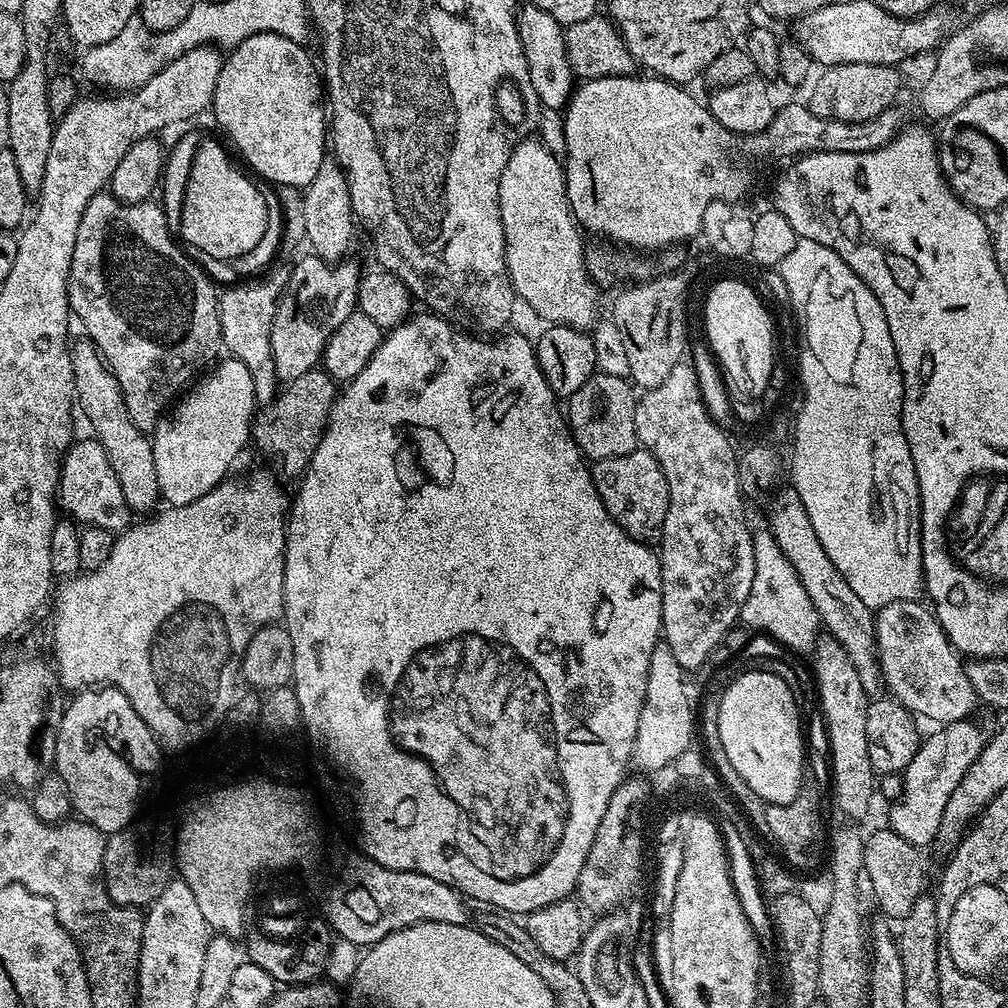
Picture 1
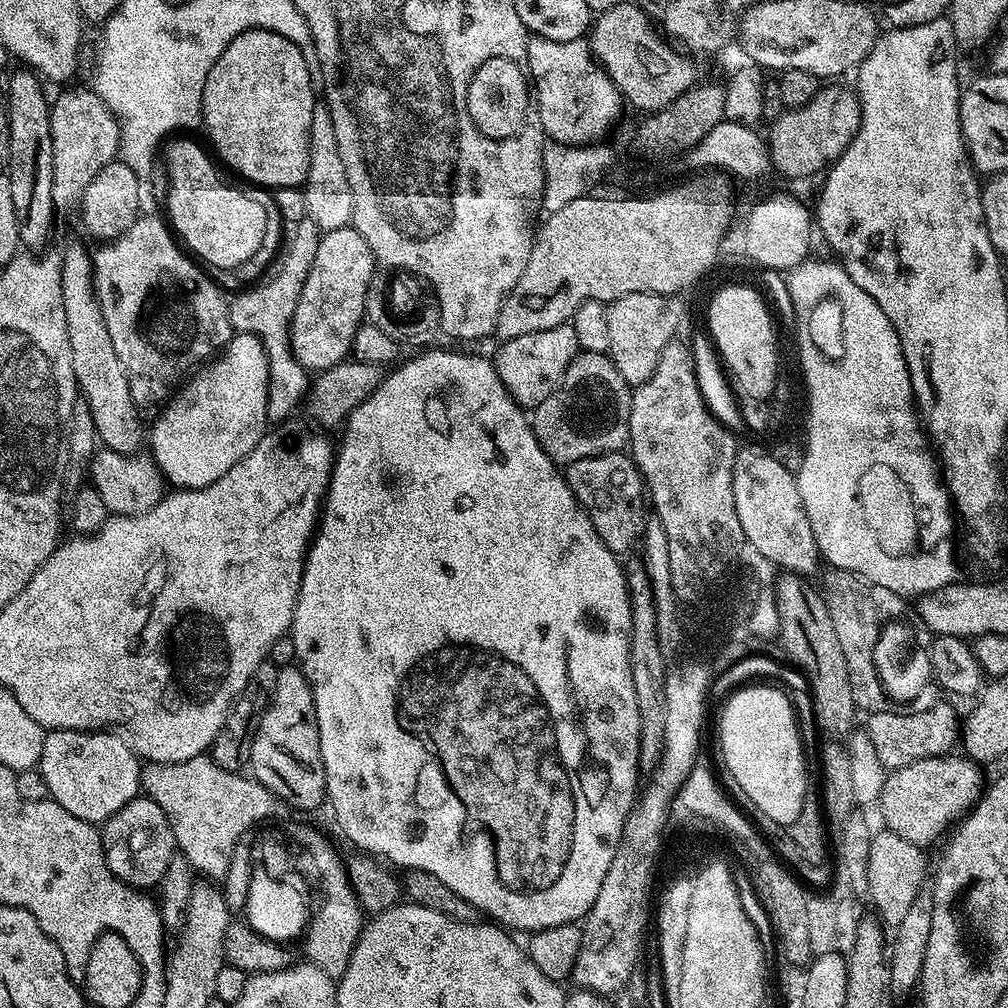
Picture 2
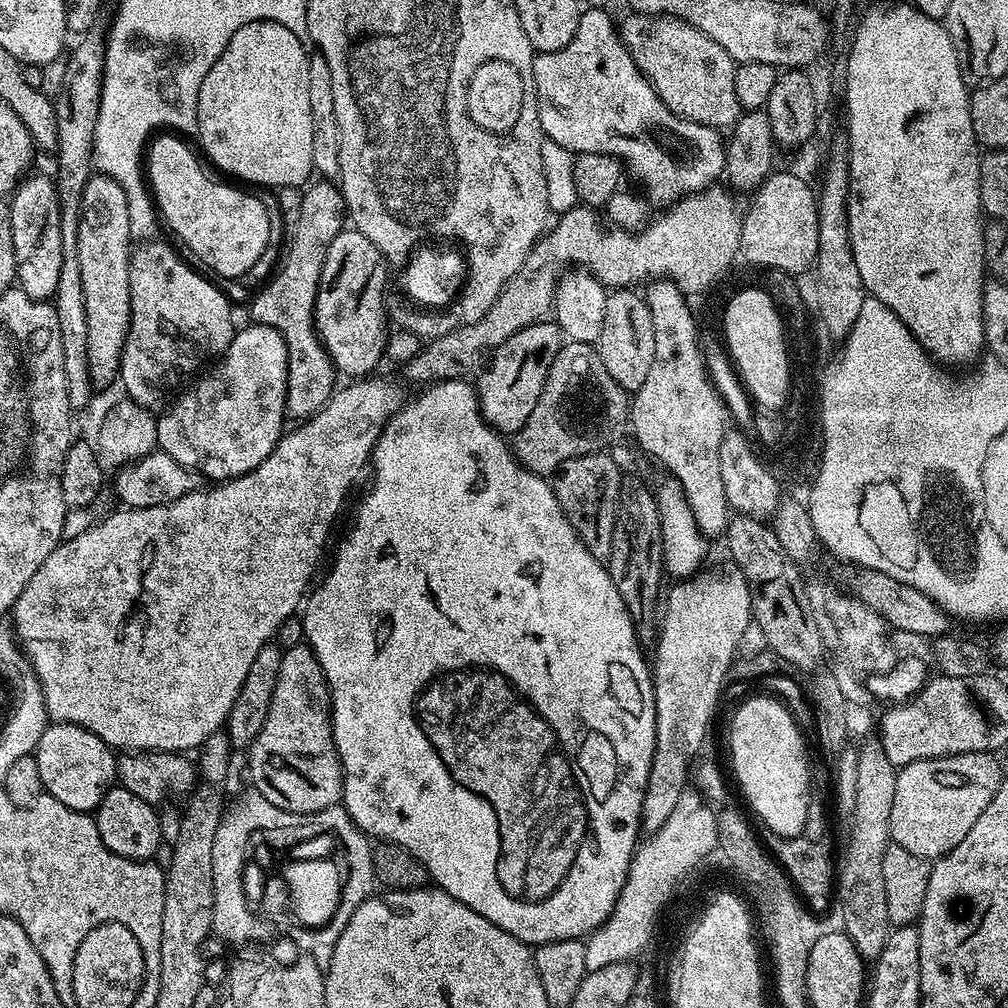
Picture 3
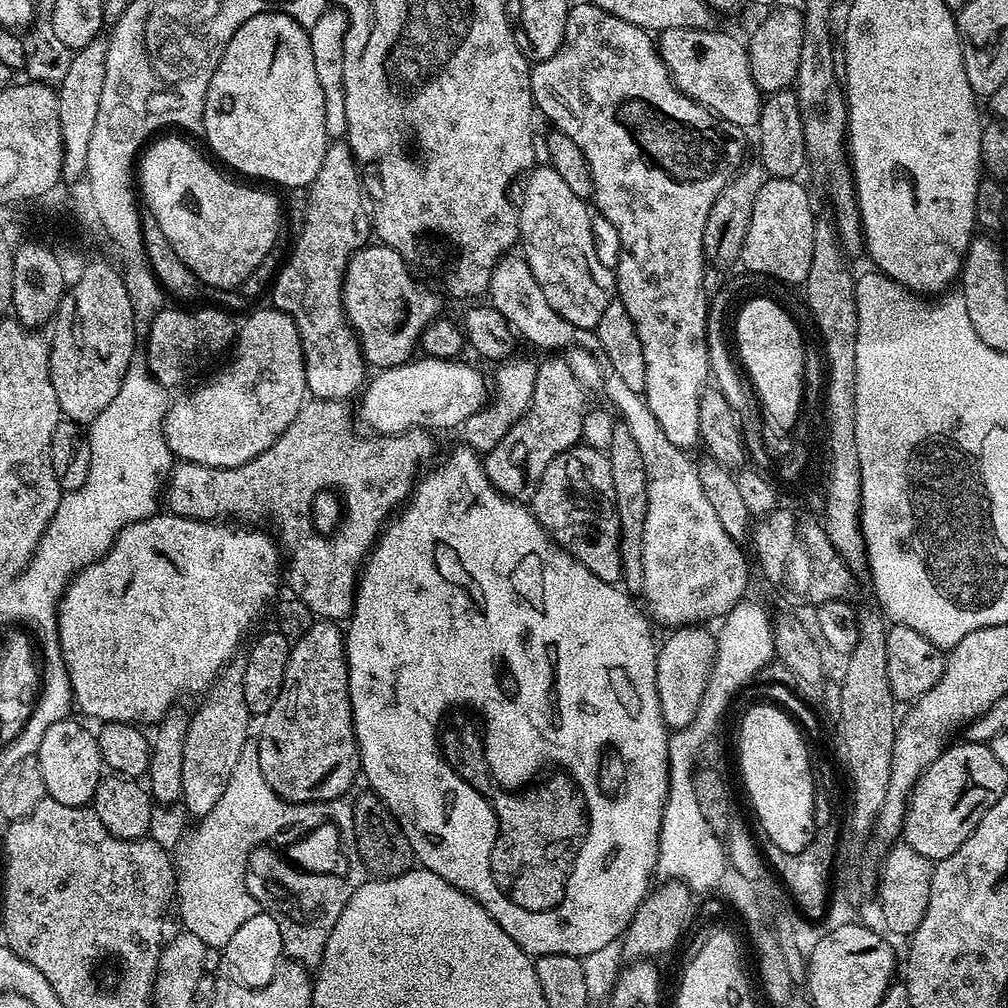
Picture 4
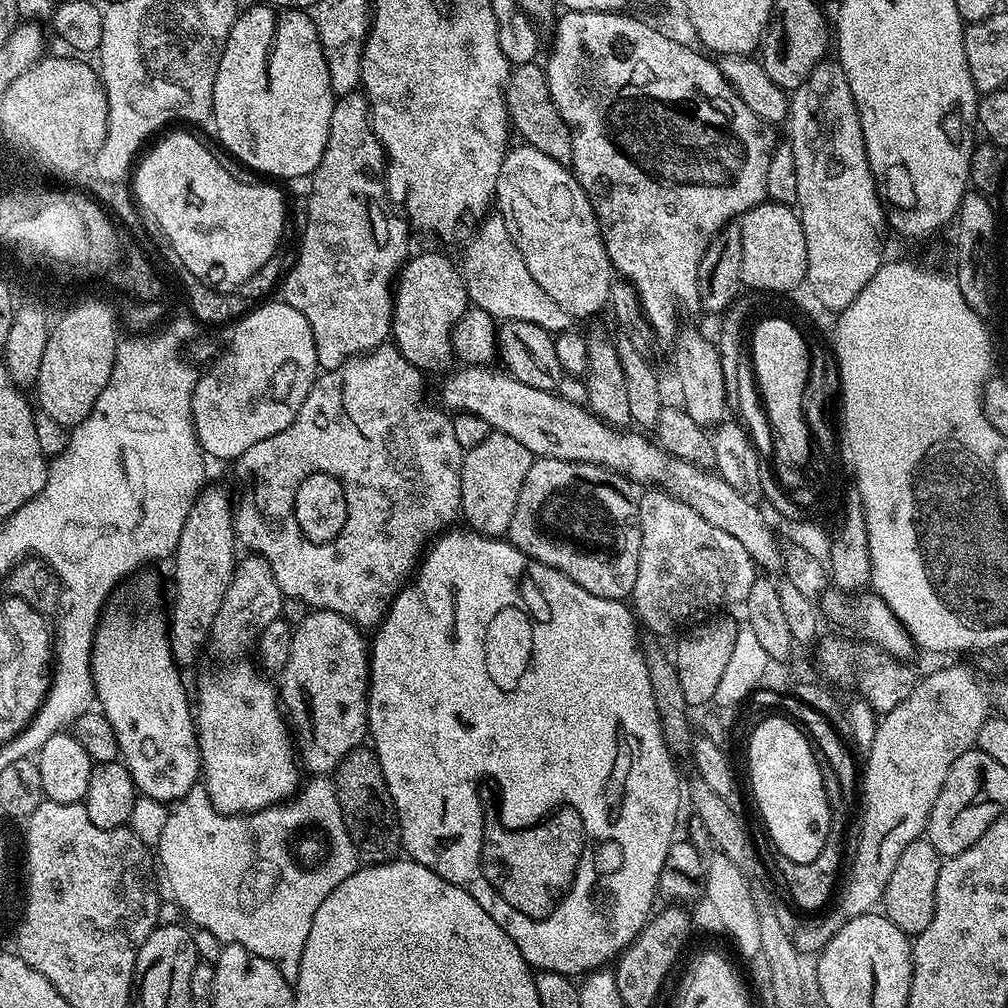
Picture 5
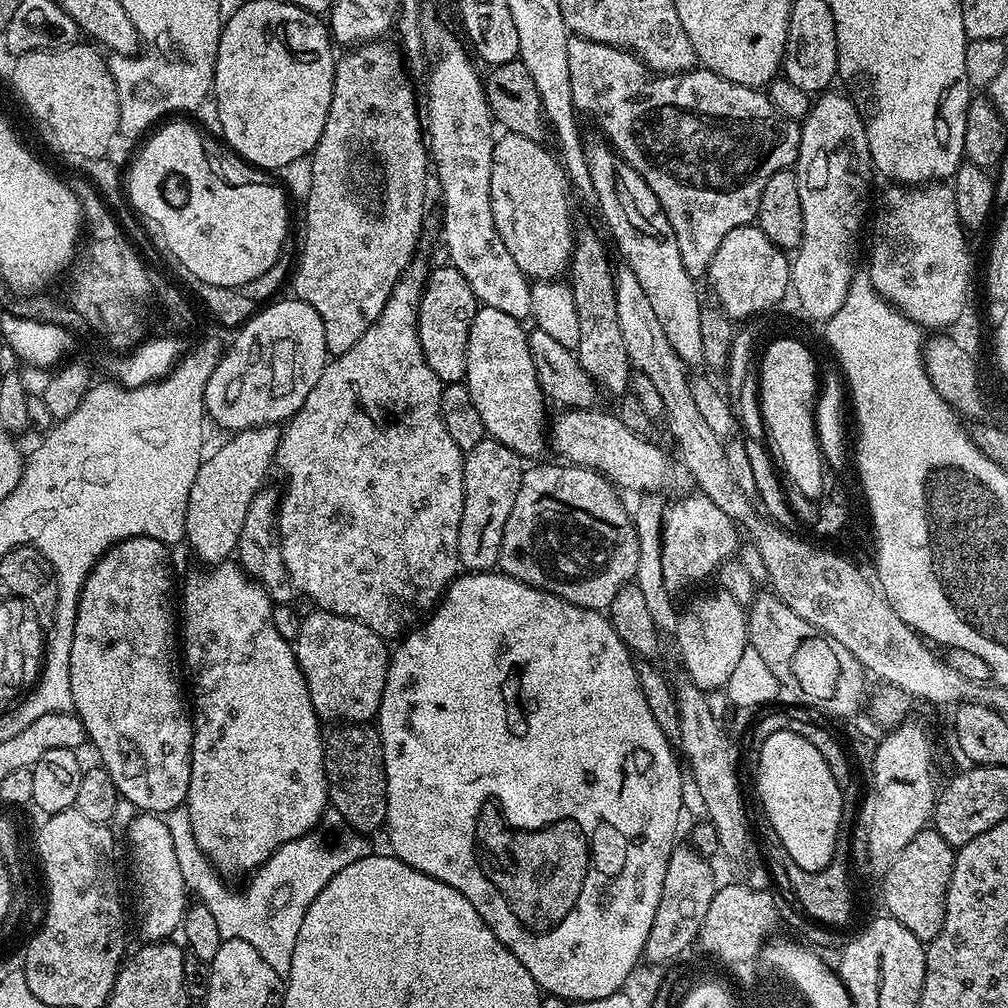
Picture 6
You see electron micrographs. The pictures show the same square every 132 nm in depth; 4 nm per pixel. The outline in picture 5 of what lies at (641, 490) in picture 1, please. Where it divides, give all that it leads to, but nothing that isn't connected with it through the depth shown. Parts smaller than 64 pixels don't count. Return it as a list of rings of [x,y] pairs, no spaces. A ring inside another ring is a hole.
[[[537,457],[530,468],[526,479],[522,484],[521,493],[518,494],[518,506],[514,510],[514,518],[510,518],[510,526],[506,533],[508,543],[513,544],[522,554],[534,558],[551,568],[557,568],[566,578],[578,582],[582,590],[590,590],[590,594],[598,594],[598,598],[610,598],[611,600],[627,601],[635,588],[635,579],[638,576],[638,564],[640,560],[640,548],[642,546],[641,522],[639,518],[639,503],[633,500],[622,490],[625,479],[609,468],[602,468],[592,463],[576,463],[564,459],[546,459]]]

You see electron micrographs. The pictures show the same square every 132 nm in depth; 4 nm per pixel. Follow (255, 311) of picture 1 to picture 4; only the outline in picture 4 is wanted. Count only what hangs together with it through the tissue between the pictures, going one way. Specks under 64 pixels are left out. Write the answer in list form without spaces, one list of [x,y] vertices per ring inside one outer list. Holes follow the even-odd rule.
[[[329,143],[322,170],[306,189],[308,213],[304,229],[292,248],[292,257],[277,271],[270,288],[271,307],[287,314],[300,335],[307,395],[317,400],[355,397],[366,383],[366,365],[360,341],[344,313],[344,267],[361,247],[356,229],[356,207],[362,200],[362,177],[347,143]]]

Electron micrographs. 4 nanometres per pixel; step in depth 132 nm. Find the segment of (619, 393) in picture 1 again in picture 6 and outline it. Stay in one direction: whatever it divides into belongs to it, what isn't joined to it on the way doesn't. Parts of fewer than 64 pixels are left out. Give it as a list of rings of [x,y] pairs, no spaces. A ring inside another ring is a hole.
[[[486,438],[464,453],[462,470],[462,522],[458,526],[458,558],[465,573],[491,572],[499,565],[502,530],[518,495],[525,469],[521,457],[502,442]]]

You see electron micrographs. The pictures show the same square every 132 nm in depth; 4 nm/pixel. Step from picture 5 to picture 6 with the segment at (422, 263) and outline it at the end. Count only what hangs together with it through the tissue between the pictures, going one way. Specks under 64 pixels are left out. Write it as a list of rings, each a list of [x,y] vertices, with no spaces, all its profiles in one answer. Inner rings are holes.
[[[433,267],[429,271],[428,285],[424,287],[418,310],[418,338],[430,370],[434,370],[443,385],[458,384],[464,379],[470,326],[474,322],[477,307],[478,301],[474,290],[470,290],[470,282],[462,278],[457,268]]]

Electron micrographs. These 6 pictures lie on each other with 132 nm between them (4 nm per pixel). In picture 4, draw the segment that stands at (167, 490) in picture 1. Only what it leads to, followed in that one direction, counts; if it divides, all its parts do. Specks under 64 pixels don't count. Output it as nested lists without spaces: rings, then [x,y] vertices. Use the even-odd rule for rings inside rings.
[[[265,306],[257,312],[249,311],[248,316],[239,325],[234,341],[234,351],[231,353],[232,361],[217,374],[213,380],[208,380],[205,384],[200,384],[193,390],[189,396],[184,396],[181,400],[173,399],[168,406],[168,412],[164,416],[164,437],[170,446],[173,457],[177,461],[187,462],[190,464],[205,464],[206,466],[214,466],[215,468],[237,468],[246,462],[250,462],[250,458],[254,458],[258,454],[262,454],[262,450],[266,450],[272,445],[280,435],[286,430],[286,426],[290,426],[290,422],[294,422],[294,418],[298,414],[298,410],[304,405],[308,387],[306,386],[306,370],[304,369],[304,355],[302,354],[302,346],[300,345],[300,335],[294,326],[292,319],[284,312],[278,309]]]

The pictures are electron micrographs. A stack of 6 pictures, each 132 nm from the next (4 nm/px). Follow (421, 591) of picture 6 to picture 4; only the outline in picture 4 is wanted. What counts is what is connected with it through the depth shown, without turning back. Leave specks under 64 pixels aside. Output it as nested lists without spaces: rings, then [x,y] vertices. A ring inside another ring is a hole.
[[[305,399],[294,422],[290,422],[284,433],[266,450],[262,450],[262,454],[250,458],[250,462],[237,468],[176,462],[162,488],[163,503],[166,508],[168,504],[167,511],[174,516],[215,521],[245,516],[248,522],[256,522],[259,516],[265,516],[280,531],[278,544],[286,553],[286,584],[292,587],[289,588],[291,595],[302,598],[302,602],[310,606],[313,617],[333,622],[344,622],[351,617],[352,603],[356,601],[356,582],[364,561],[384,531],[384,525],[411,497],[412,489],[416,487],[416,481],[425,467],[423,464],[436,452],[433,433],[423,428],[399,432],[396,436],[356,436],[352,429],[354,412],[348,406],[343,400]],[[320,489],[335,490],[343,503],[339,527],[331,535],[320,535],[313,528],[309,515],[306,515],[312,496]]]

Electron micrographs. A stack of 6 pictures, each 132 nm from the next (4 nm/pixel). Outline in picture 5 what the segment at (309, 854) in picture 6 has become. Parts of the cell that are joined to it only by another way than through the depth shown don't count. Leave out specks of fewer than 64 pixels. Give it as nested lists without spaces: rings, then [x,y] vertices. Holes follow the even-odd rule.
[[[329,775],[309,777],[291,800],[271,804],[261,812],[250,812],[243,816],[227,816],[219,812],[202,786],[191,788],[167,811],[161,838],[154,848],[158,853],[163,879],[164,876],[168,879],[168,888],[177,906],[193,920],[196,928],[210,930],[210,934],[224,944],[240,944],[252,955],[274,962],[282,978],[286,978],[288,984],[295,985],[298,966],[302,966],[302,946],[306,946],[306,934],[310,934],[318,906],[322,906],[334,886],[350,878],[350,874],[358,867],[356,847],[346,830],[333,779]],[[301,832],[325,836],[314,836],[309,840],[306,836],[298,836]],[[309,842],[316,851],[328,852],[325,864],[307,868],[292,857],[292,851],[304,849]]]

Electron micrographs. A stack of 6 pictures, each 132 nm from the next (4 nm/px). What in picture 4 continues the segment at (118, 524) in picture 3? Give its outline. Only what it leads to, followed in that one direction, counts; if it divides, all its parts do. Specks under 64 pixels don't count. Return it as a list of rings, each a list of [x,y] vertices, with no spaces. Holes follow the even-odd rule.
[[[424,356],[423,358],[413,358],[407,360],[405,364],[399,364],[393,368],[385,368],[375,373],[376,377],[369,379],[365,383],[362,391],[359,393],[358,401],[360,400],[360,412],[358,408],[358,416],[369,424],[373,433],[382,436],[396,436],[399,432],[411,432],[414,428],[423,428],[425,430],[437,430],[436,428],[452,428],[459,429],[461,424],[466,422],[466,418],[470,418],[470,414],[474,414],[484,403],[489,399],[490,388],[484,385],[484,376],[472,364],[463,364],[463,359],[460,358],[445,358],[443,356]],[[157,514],[139,520],[117,534],[116,540],[103,558],[95,564],[86,565],[68,581],[68,586],[60,595],[59,604],[56,605],[56,625],[62,658],[72,687],[72,702],[77,709],[81,708],[86,715],[93,716],[96,722],[117,720],[123,724],[155,725],[163,720],[169,708],[183,697],[180,696],[183,692],[203,694],[212,687],[224,665],[237,655],[236,647],[240,644],[240,635],[255,622],[256,615],[268,603],[269,607],[277,599],[276,587],[282,584],[282,552],[277,541],[273,537],[271,540],[266,533],[259,532],[256,526],[235,528],[232,524],[235,523],[195,520],[171,514]]]

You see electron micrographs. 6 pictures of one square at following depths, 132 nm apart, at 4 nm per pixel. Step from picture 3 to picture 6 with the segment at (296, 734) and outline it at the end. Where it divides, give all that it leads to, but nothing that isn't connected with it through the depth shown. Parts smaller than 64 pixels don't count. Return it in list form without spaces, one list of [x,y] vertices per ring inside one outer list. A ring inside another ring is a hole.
[[[317,610],[314,614],[301,619],[300,629],[294,641],[296,661],[306,678],[310,702],[321,721],[368,722],[379,713],[390,659],[390,648],[384,644],[387,644],[385,637],[374,634],[370,626],[333,612]]]

